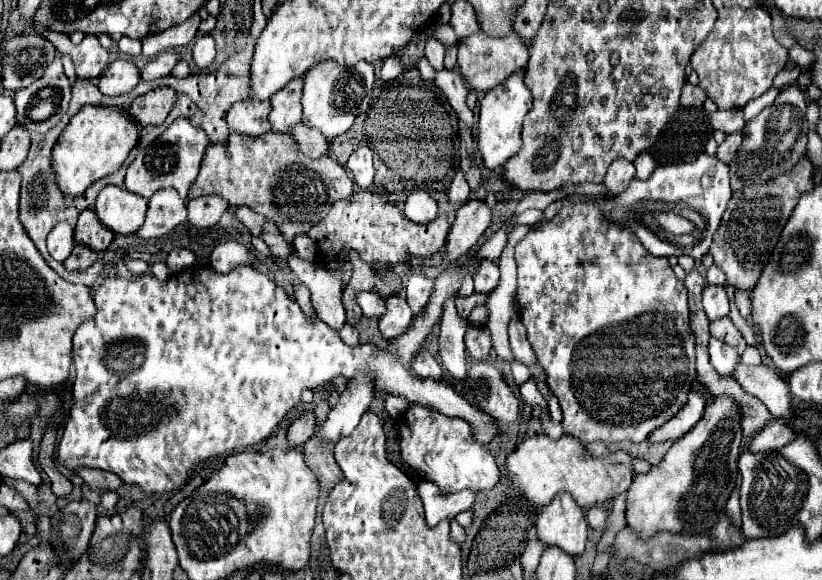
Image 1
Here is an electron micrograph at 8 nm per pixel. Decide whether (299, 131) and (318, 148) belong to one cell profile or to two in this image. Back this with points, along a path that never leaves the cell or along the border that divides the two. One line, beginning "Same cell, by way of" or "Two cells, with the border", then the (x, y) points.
Same cell, by way of (312, 140)

